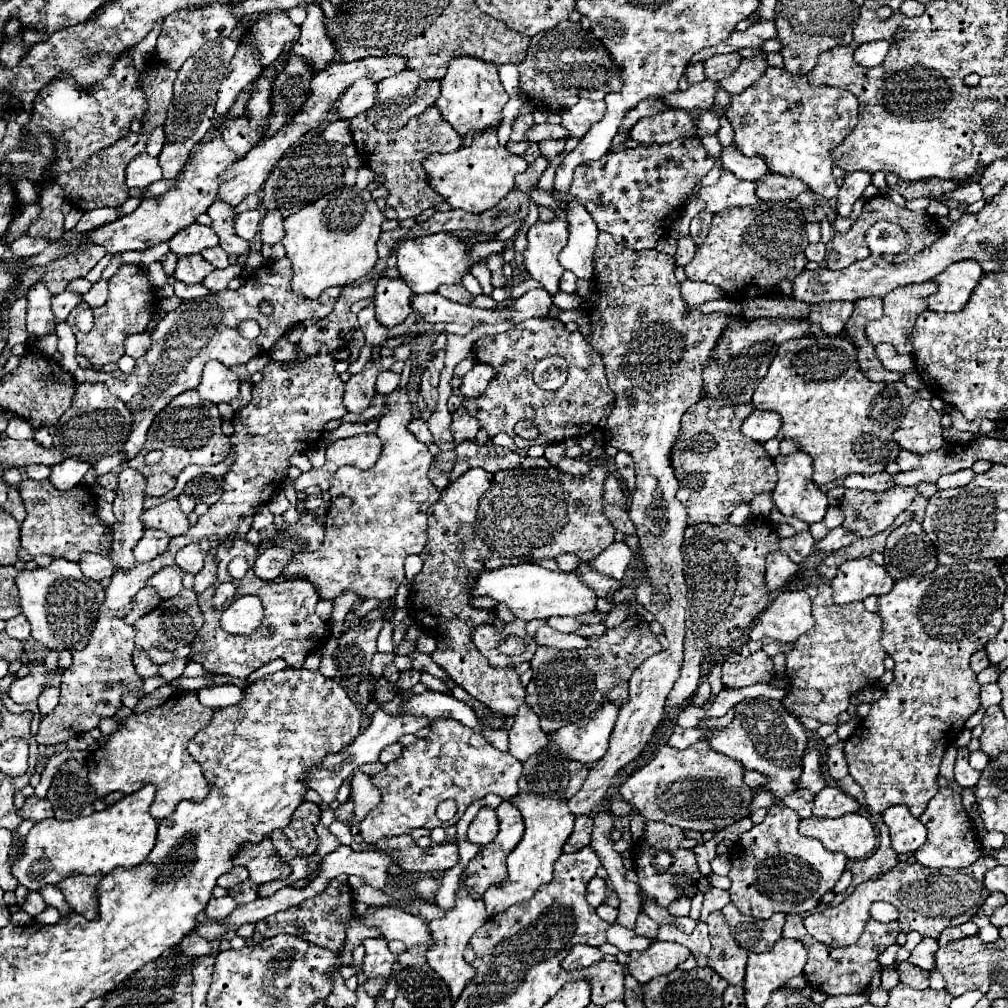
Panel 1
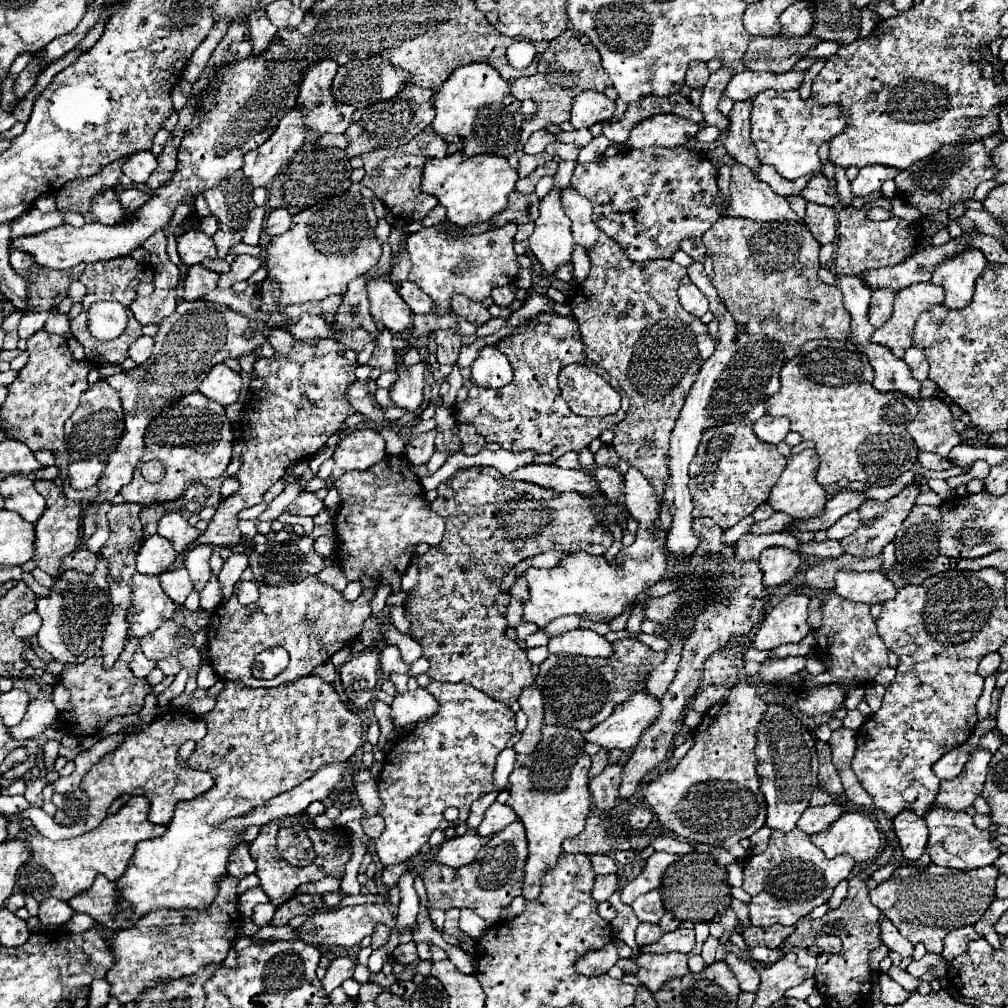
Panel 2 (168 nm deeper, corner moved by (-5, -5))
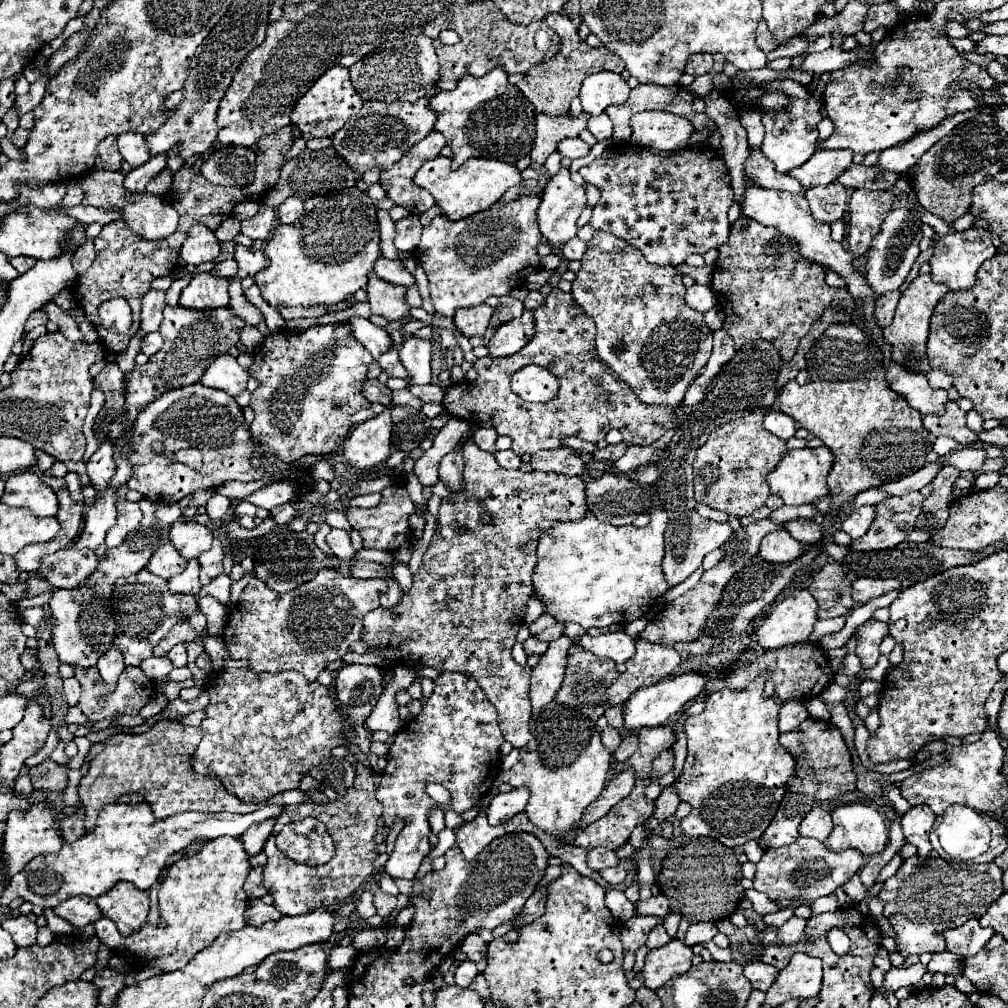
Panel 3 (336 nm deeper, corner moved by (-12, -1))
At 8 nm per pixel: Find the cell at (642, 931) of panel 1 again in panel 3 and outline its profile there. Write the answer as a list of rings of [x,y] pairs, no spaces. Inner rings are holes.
[[[656,925],[652,931],[650,931],[650,935],[648,935],[648,941],[646,941],[646,947],[648,949],[654,949],[654,947],[662,947],[664,943],[668,943],[672,937],[668,937],[668,933],[666,933],[666,929],[662,927],[662,925]]]

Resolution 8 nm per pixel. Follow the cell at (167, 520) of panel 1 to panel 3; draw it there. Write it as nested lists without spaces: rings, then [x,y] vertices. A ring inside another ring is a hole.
[[[176,521],[170,527],[170,541],[184,559],[194,559],[212,545],[212,531],[196,521]]]

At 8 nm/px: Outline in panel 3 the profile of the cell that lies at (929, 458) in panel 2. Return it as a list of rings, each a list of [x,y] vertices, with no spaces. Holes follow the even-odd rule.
[[[962,447],[962,449],[956,449],[950,455],[946,455],[944,463],[956,467],[958,471],[976,471],[982,467],[984,459],[986,459],[986,455],[984,455],[982,447]]]

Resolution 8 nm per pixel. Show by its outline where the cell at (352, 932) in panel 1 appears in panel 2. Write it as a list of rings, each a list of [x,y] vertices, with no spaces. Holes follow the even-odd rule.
[[[349,955],[337,957],[337,959],[329,965],[329,969],[327,969],[325,977],[321,979],[321,985],[323,985],[325,995],[329,995],[335,987],[339,987],[345,979],[353,977],[353,969],[355,969],[355,965],[357,965],[357,961],[355,961],[355,959],[351,959]]]

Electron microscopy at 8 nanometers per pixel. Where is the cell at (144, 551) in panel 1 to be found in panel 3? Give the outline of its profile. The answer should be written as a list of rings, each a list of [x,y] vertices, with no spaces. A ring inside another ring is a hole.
[[[170,543],[162,545],[160,549],[154,551],[154,555],[150,557],[150,563],[146,565],[146,569],[158,577],[170,579],[176,573],[182,573],[186,567],[186,559],[178,553],[178,549]]]

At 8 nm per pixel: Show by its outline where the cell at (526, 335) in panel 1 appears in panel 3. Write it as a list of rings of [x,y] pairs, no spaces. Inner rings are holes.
[[[552,289],[552,293],[546,295],[544,303],[532,313],[534,337],[518,353],[504,359],[494,359],[496,369],[490,369],[490,375],[494,373],[498,377],[504,377],[516,373],[524,365],[540,365],[558,379],[558,395],[548,403],[528,403],[520,399],[510,389],[510,385],[472,385],[470,381],[462,379],[460,383],[448,387],[444,395],[444,409],[450,415],[462,417],[472,425],[486,421],[492,423],[498,435],[512,437],[512,451],[516,451],[516,455],[536,453],[542,449],[558,449],[568,437],[598,443],[610,429],[620,429],[624,443],[652,445],[662,437],[662,433],[674,427],[676,415],[682,413],[682,407],[668,409],[648,407],[640,403],[636,393],[622,379],[618,379],[606,363],[596,357],[594,321],[574,303],[570,293]],[[600,391],[606,391],[606,399],[598,401],[596,395]]]

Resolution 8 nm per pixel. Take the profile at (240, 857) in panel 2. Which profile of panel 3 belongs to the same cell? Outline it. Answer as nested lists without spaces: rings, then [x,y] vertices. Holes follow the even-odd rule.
[[[268,819],[264,823],[258,823],[258,825],[252,825],[248,831],[244,831],[244,837],[240,837],[242,845],[244,845],[244,851],[254,857],[262,851],[268,835],[272,833],[272,827],[274,827],[274,819]]]

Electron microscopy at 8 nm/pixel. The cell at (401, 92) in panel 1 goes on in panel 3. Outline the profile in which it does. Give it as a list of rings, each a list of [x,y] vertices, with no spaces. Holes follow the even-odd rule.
[[[436,91],[420,97],[414,103],[384,103],[384,101],[366,101],[356,113],[356,117],[350,117],[350,121],[334,133],[334,149],[348,161],[348,165],[354,169],[356,179],[368,171],[370,167],[378,169],[388,169],[396,161],[402,159],[402,155],[422,141],[436,123],[436,113],[428,109],[428,101]]]

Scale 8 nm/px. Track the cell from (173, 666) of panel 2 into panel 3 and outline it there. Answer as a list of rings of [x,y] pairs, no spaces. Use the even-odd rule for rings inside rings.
[[[184,643],[174,645],[168,653],[168,659],[172,661],[174,667],[186,667],[186,647],[184,647]]]

